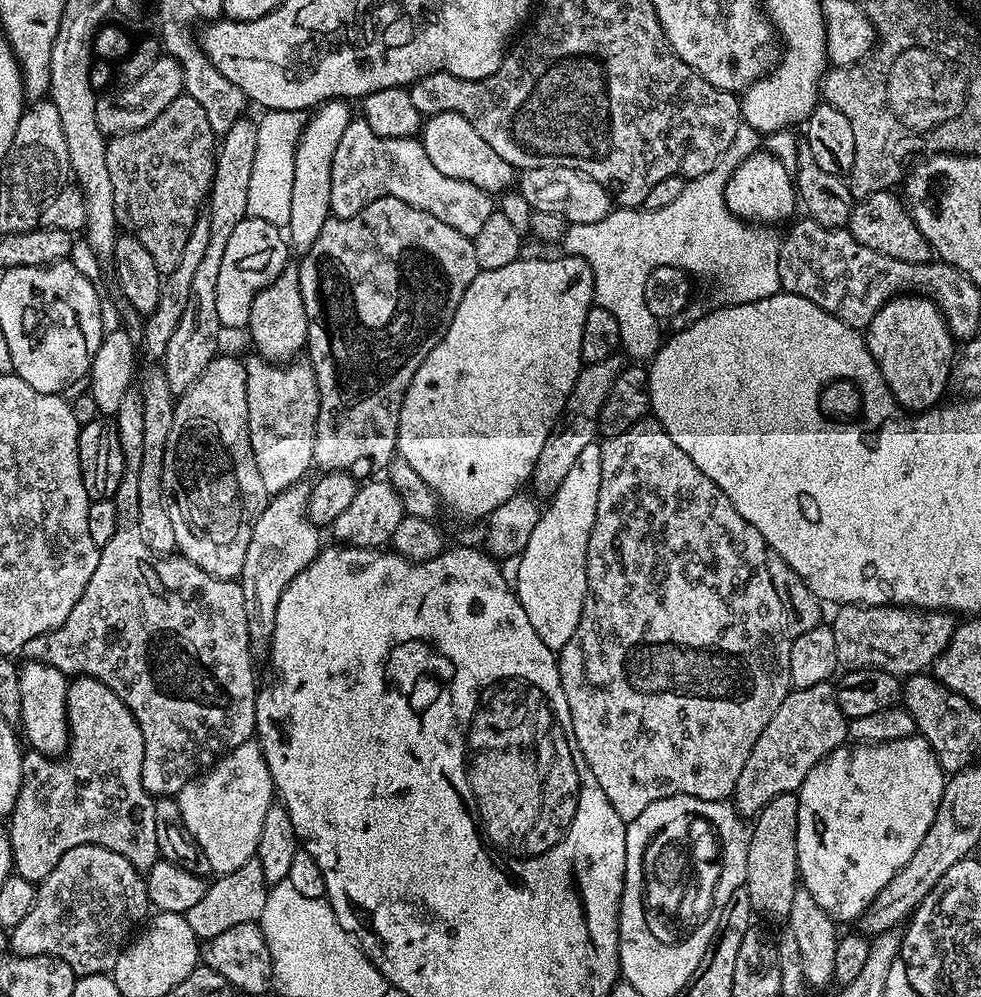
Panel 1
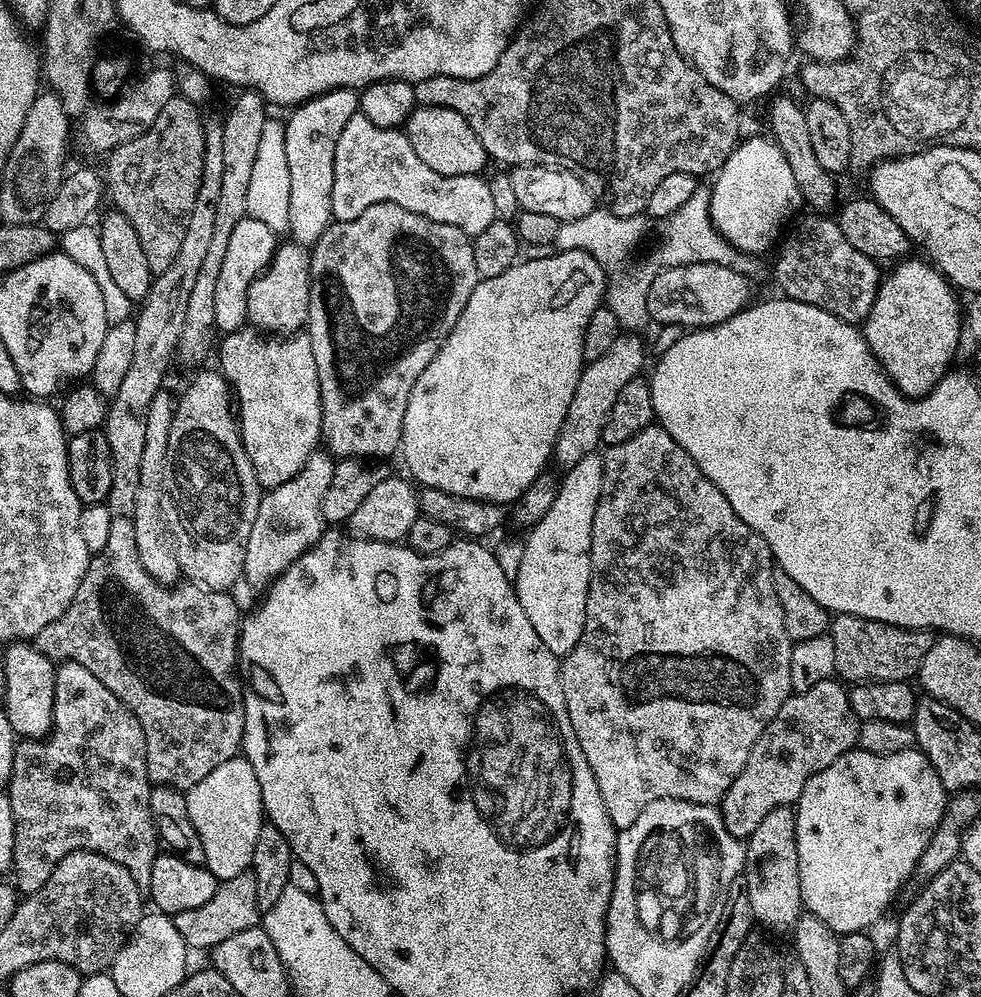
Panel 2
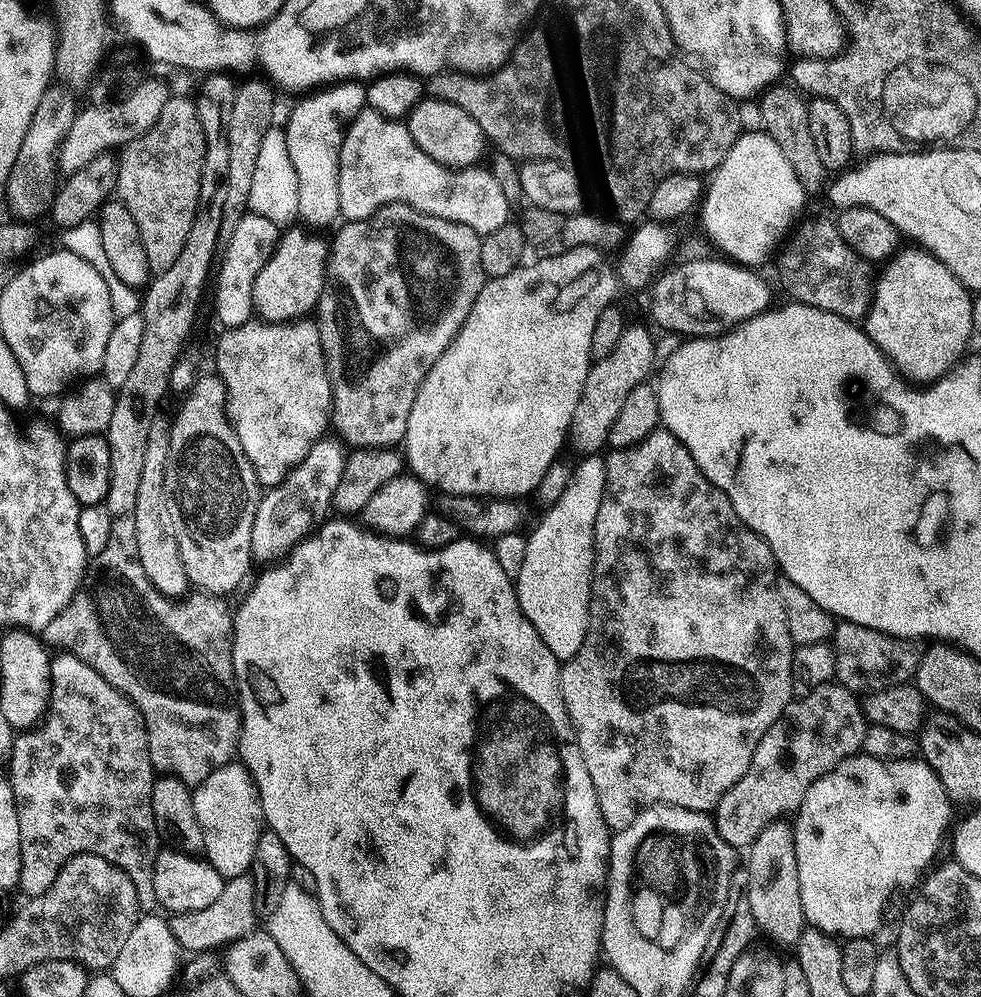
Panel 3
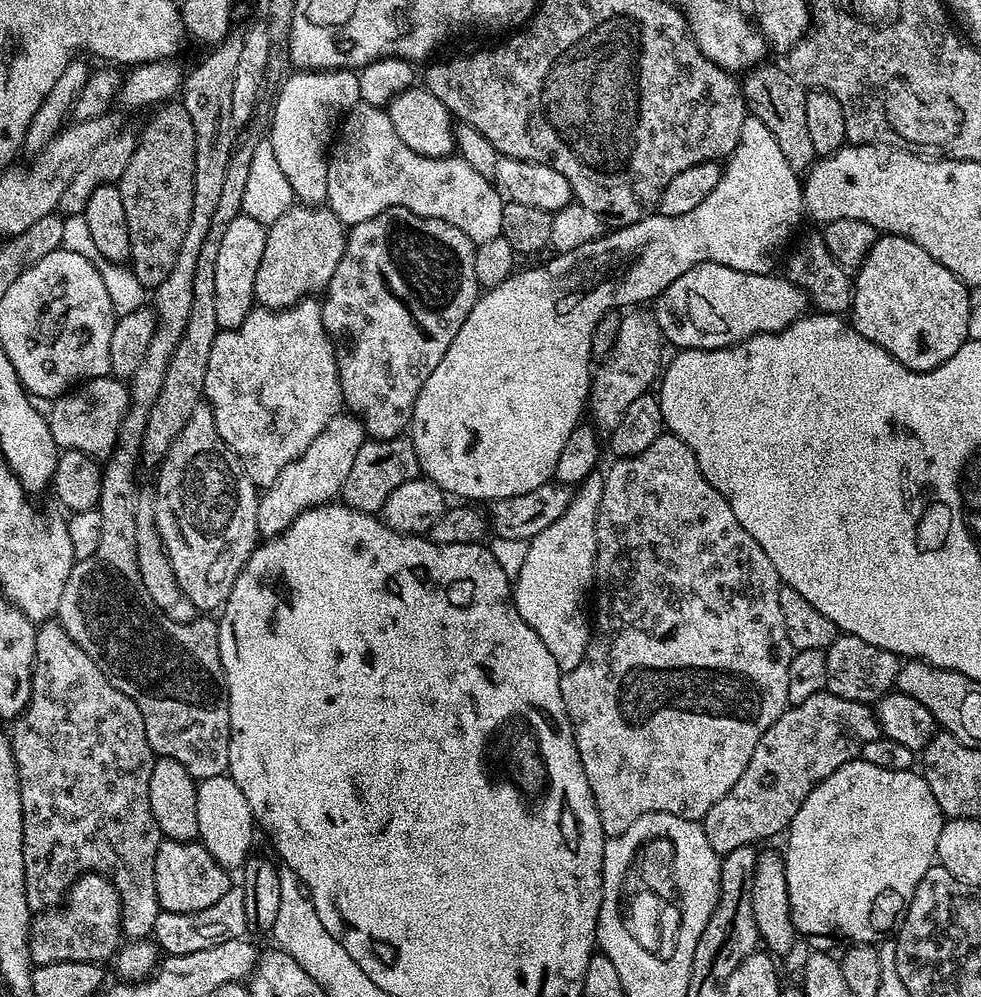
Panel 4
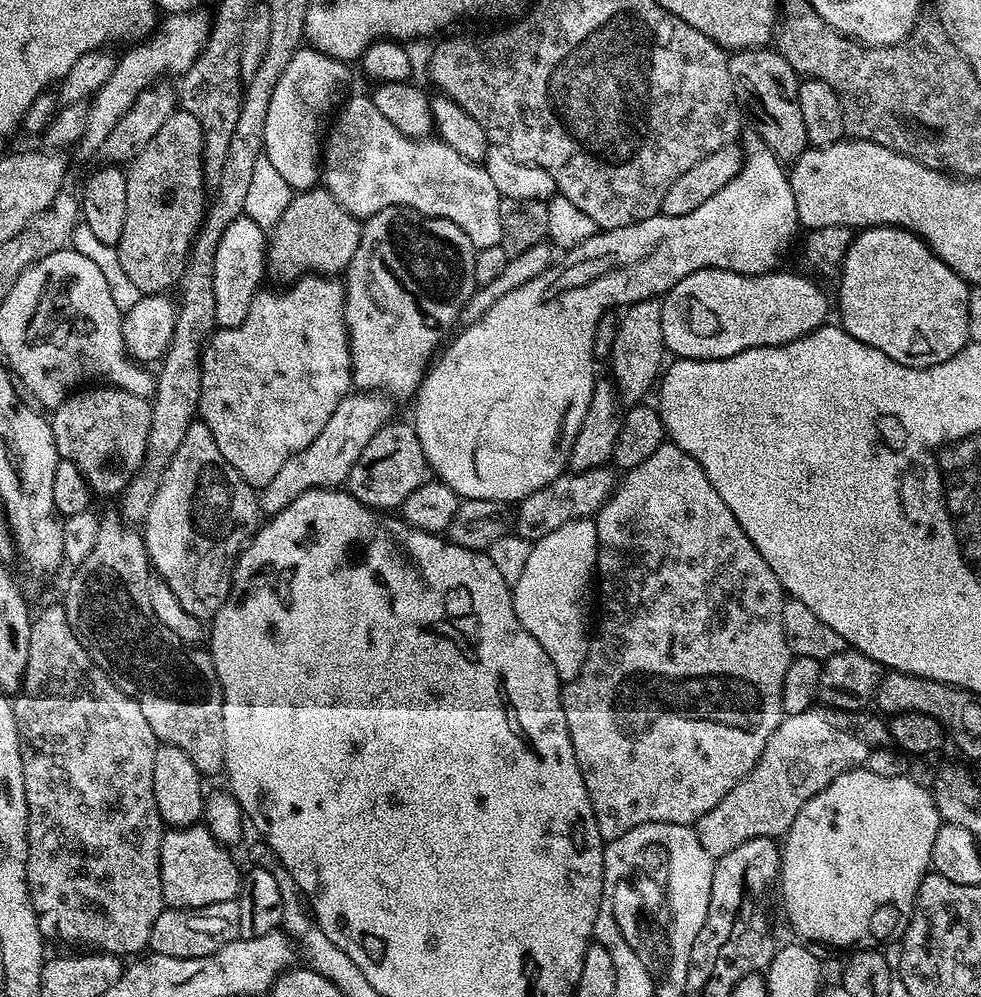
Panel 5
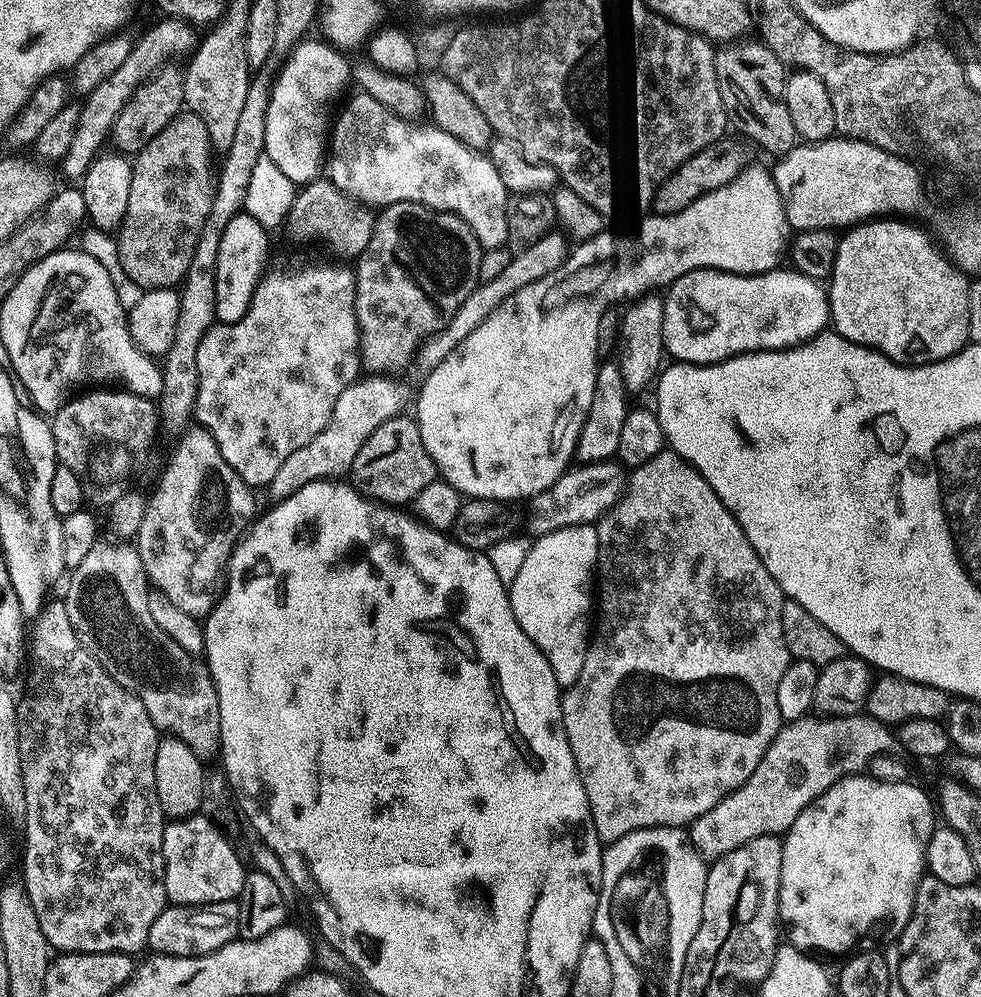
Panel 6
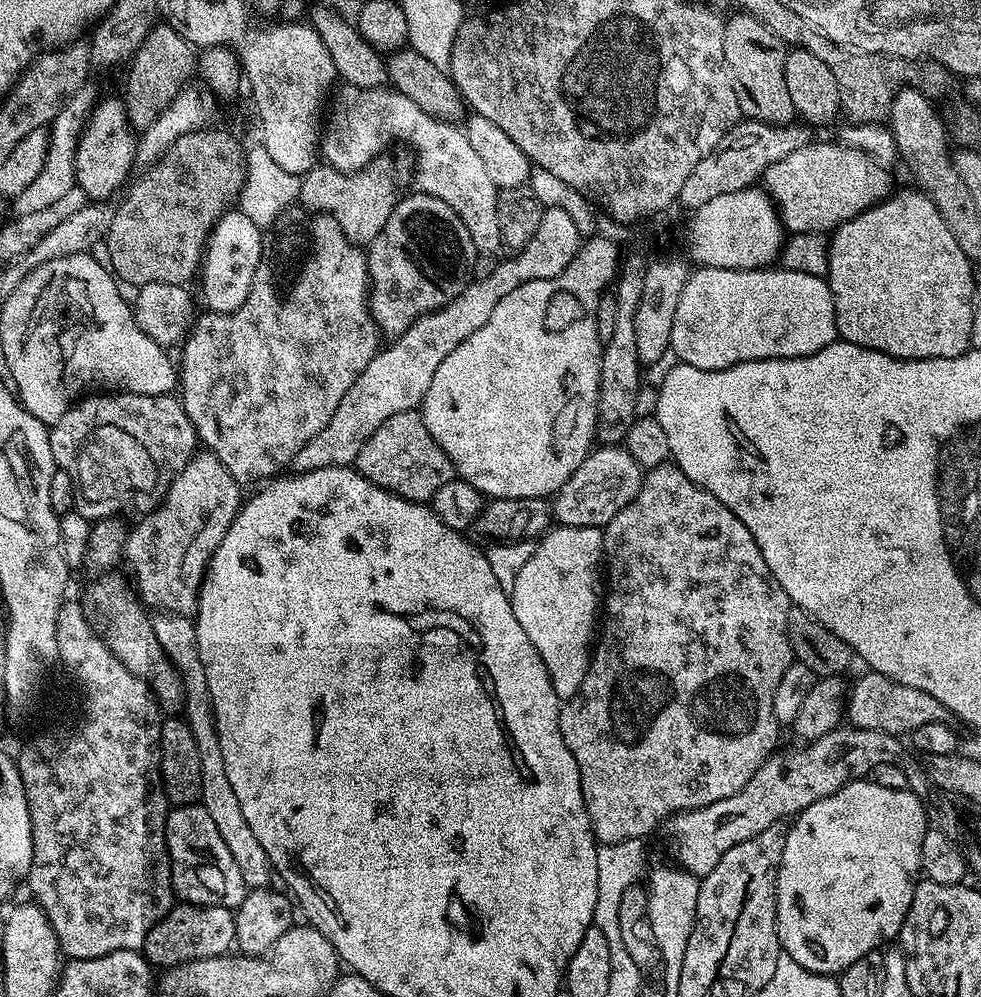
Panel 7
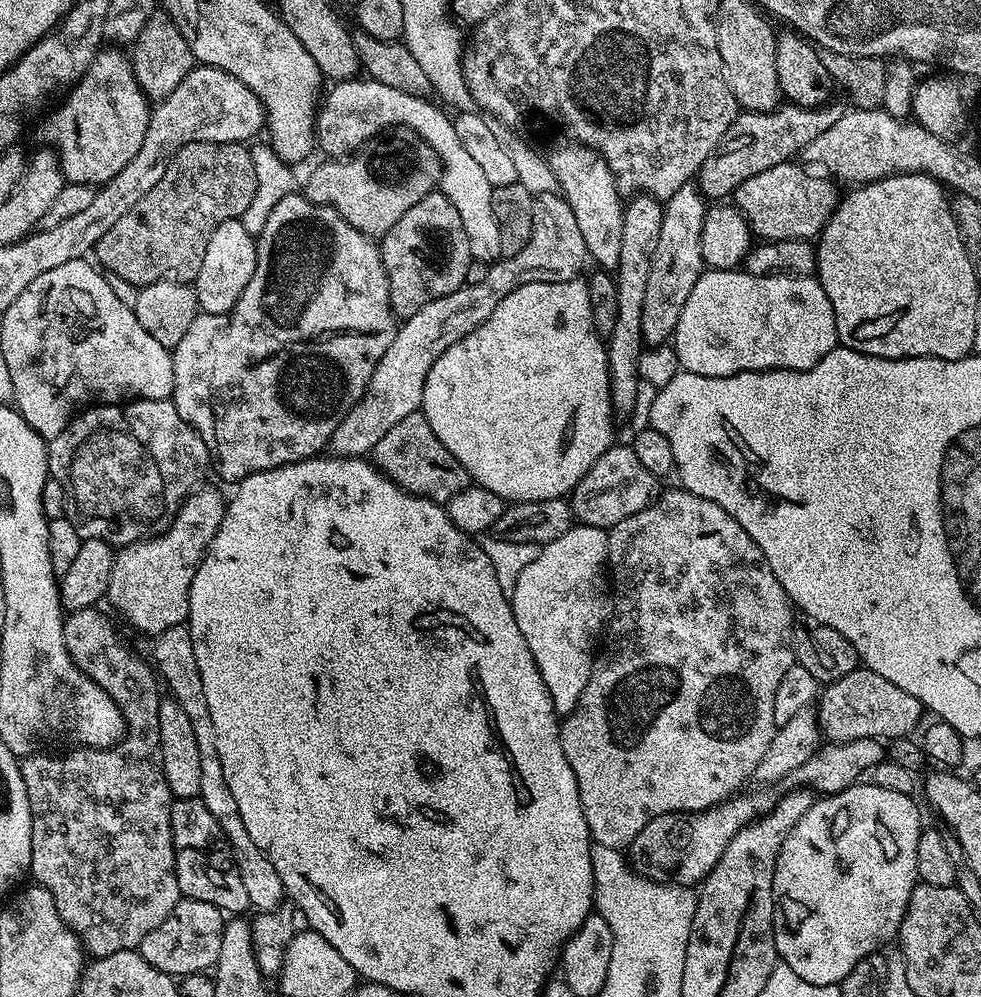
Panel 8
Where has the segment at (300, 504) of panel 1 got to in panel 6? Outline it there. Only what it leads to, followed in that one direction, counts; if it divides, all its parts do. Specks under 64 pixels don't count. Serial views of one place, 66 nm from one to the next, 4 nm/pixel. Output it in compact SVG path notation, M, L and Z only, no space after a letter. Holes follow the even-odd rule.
M368 374L358 378L334 402L334 414L330 414L330 422L306 446L294 450L282 467L274 474L271 484L267 485L266 492L272 495L273 501L285 500L294 490L302 490L315 480L334 480L344 478L352 471L354 458L358 458L358 450L362 450L362 442L382 426L390 418L401 415L404 408L409 407L414 392L407 388L400 380L395 380L392 374Z

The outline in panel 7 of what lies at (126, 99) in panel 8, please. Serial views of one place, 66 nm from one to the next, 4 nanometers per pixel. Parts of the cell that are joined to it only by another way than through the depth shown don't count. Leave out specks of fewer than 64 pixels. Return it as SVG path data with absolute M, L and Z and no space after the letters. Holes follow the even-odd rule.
M101 99L93 108L92 116L76 147L76 187L84 191L89 201L111 201L111 196L124 183L129 183L128 175L136 164L136 142L137 137L128 123L123 99Z

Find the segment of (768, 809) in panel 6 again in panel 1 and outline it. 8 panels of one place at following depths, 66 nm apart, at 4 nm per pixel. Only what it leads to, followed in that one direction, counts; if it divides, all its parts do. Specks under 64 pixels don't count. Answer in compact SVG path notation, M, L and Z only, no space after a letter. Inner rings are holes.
M831 683L805 688L793 688L788 697L778 706L778 714L770 718L770 726L762 730L758 742L754 742L754 750L750 750L750 758L746 758L746 766L742 766L742 774L738 774L734 807L741 817L756 818L760 811L778 795L787 792L799 793L802 782L806 782L806 774L818 766L836 748L845 747L849 739L848 717L842 714L842 706L838 706L835 687Z

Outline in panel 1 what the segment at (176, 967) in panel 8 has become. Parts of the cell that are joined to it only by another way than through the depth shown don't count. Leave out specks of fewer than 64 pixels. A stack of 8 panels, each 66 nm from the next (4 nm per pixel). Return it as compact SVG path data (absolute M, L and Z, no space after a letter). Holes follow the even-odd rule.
M256 859L246 862L246 866L238 866L225 876L216 876L215 879L205 887L204 897L194 906L190 906L188 912L183 913L186 922L200 942L206 942L230 926L242 926L243 924L257 923L266 910L266 898L268 897L269 884L266 882L266 874L262 874L262 866Z

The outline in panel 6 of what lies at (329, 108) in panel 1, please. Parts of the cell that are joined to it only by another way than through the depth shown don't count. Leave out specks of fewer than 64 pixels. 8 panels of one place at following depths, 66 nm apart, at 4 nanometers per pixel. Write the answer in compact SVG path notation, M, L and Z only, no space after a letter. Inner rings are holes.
M305 38L287 53L288 61L284 69L270 84L268 109L266 110L266 142L264 150L267 156L298 186L303 186L321 175L322 165L326 160L326 137L330 132L330 116L328 120L327 104L332 104L340 95L345 95L344 87L350 84L350 66L344 62L341 51L323 39Z

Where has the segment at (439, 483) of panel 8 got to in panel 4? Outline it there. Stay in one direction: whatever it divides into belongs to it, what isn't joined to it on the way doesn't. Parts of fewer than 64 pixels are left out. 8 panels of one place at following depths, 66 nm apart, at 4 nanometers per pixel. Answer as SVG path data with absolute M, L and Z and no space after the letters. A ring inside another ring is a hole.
M395 436L389 440L365 439L362 450L358 450L358 454L354 458L354 463L350 465L350 475L346 477L346 482L342 486L340 496L343 503L349 508L358 510L359 512L379 513L384 507L386 498L390 498L390 494L394 494L394 490L398 490L398 486L402 486L402 482L407 480L415 480L421 475L420 463L418 462L418 454L414 450L411 439L404 436Z

